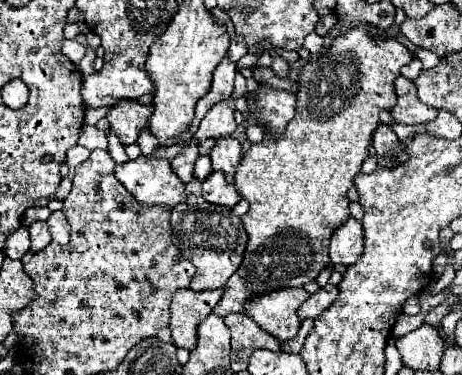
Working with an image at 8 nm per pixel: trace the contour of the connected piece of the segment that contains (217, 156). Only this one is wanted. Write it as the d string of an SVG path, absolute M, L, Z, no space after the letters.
M223 137L215 141L215 147L209 153L213 161L213 171L223 171L227 181L233 183L235 167L241 161L241 143L235 137Z

